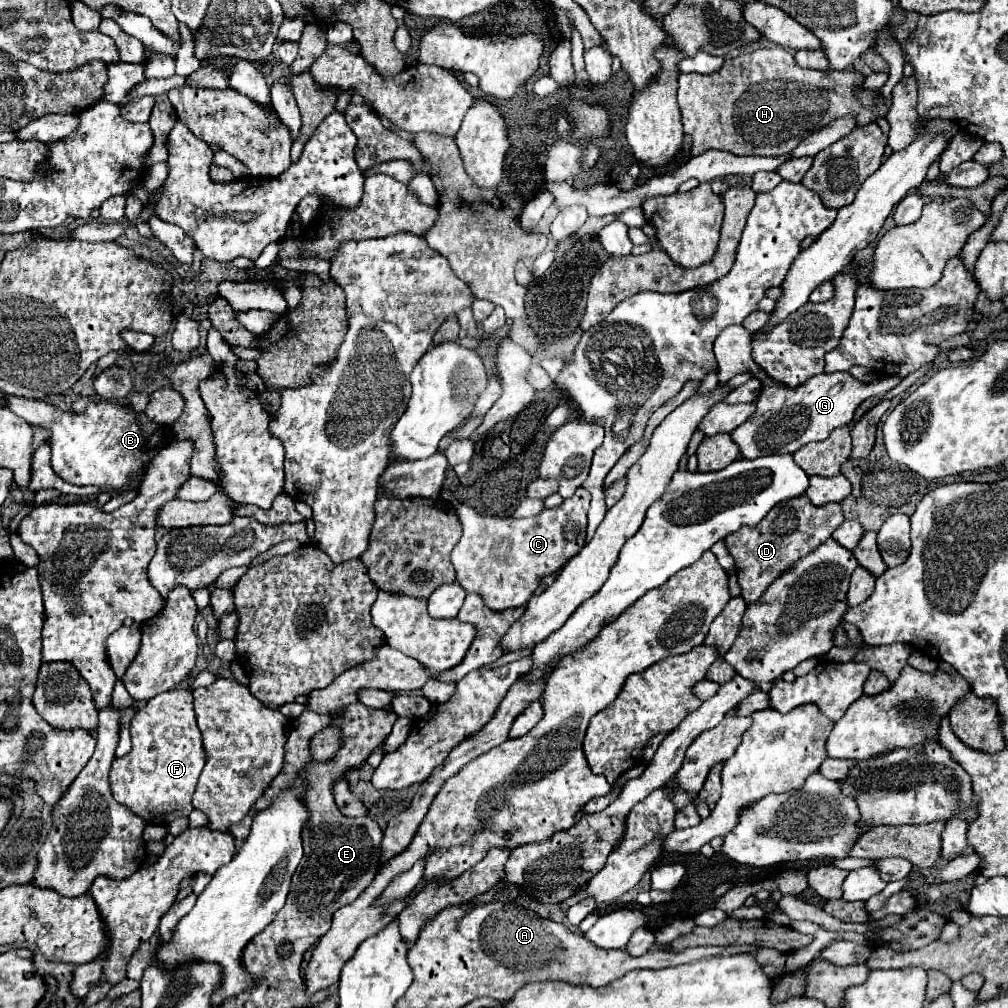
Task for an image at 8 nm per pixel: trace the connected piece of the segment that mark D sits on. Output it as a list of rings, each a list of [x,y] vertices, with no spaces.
[[[799,496],[789,502],[777,504],[759,522],[759,526],[755,528],[745,526],[737,530],[737,534],[729,534],[729,538],[725,538],[725,544],[735,560],[743,600],[747,604],[755,604],[759,596],[773,584],[773,580],[777,580],[799,558],[819,548],[843,520],[845,518],[839,504],[831,502],[825,506],[813,506],[807,496]]]

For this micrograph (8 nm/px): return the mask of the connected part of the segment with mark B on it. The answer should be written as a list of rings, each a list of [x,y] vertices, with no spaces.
[[[3,394],[5,406],[25,418],[31,424],[45,426],[51,434],[51,464],[53,470],[73,482],[77,486],[95,484],[101,490],[127,490],[127,478],[139,474],[143,476],[149,468],[153,454],[157,454],[167,444],[167,436],[163,426],[147,420],[145,414],[133,418],[125,404],[111,404],[111,402],[97,402],[89,404],[81,414],[61,412],[59,408],[43,402],[31,400],[21,396]]]

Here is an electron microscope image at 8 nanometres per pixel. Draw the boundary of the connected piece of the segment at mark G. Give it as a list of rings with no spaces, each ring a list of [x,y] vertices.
[[[823,372],[813,378],[807,378],[807,382],[803,382],[799,388],[777,384],[771,390],[763,392],[761,386],[761,394],[753,402],[757,410],[731,432],[733,442],[739,446],[741,456],[747,460],[767,454],[793,454],[809,442],[829,438],[835,428],[847,426],[863,400],[871,396],[881,396],[887,390],[895,388],[899,382],[899,378],[881,376],[875,382],[863,384],[855,380],[849,372]]]

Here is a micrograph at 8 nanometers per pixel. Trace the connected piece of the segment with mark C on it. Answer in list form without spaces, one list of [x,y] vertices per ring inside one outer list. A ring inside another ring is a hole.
[[[577,488],[575,496],[561,506],[521,520],[479,516],[469,506],[457,506],[457,516],[463,526],[463,536],[451,552],[457,584],[467,592],[479,592],[485,604],[497,612],[525,606],[545,576],[557,574],[561,566],[581,552],[589,500],[589,492]]]

